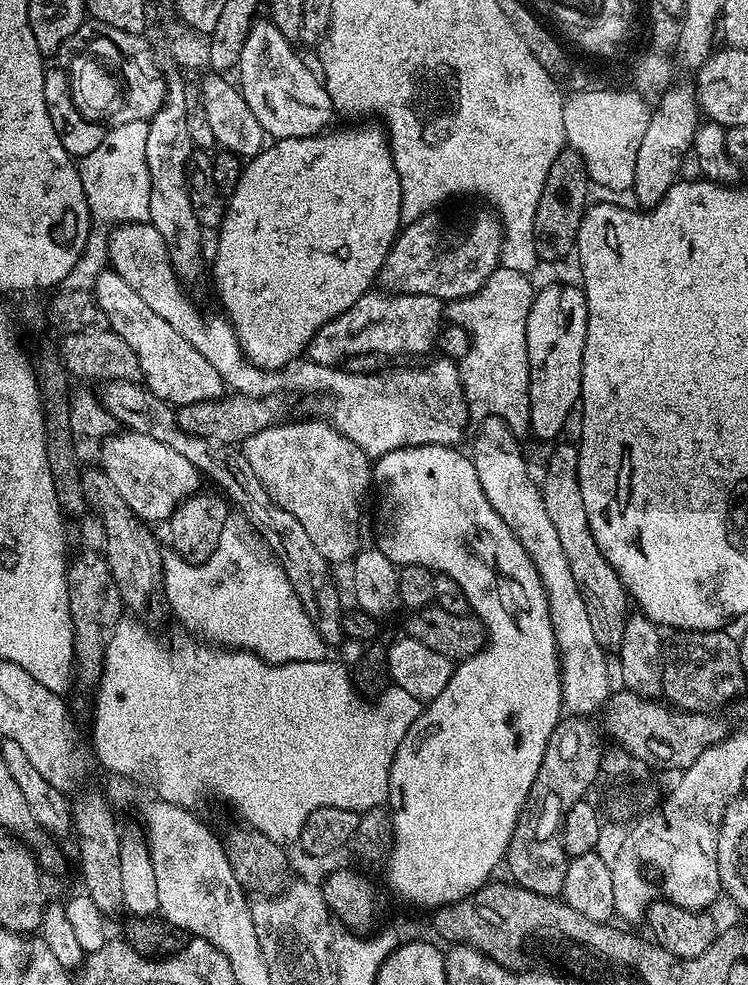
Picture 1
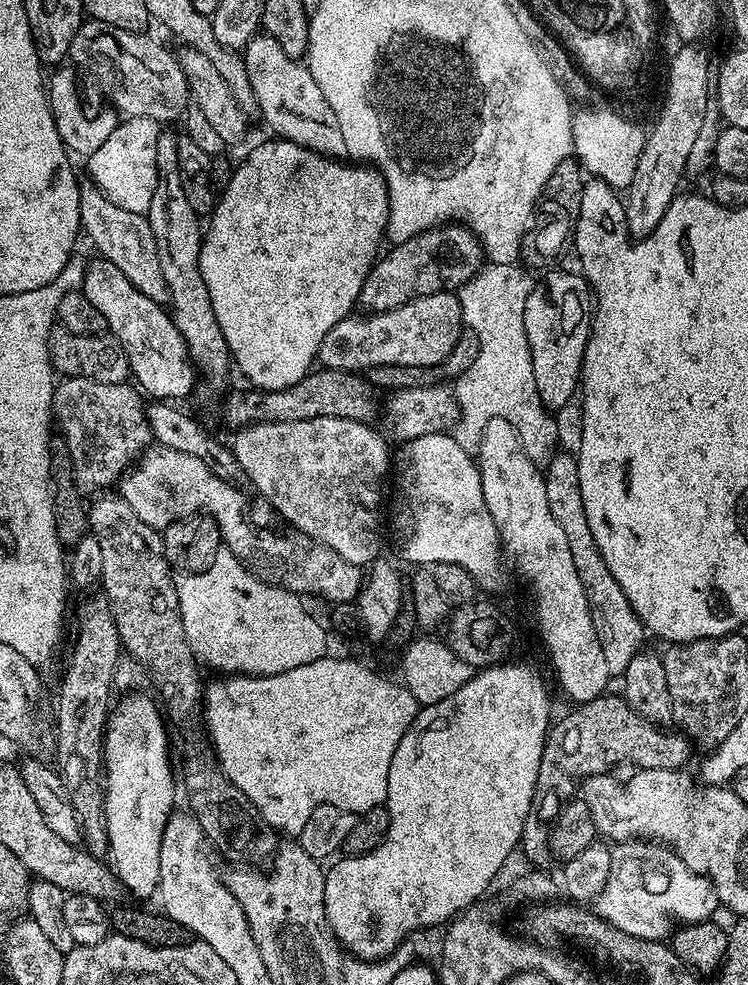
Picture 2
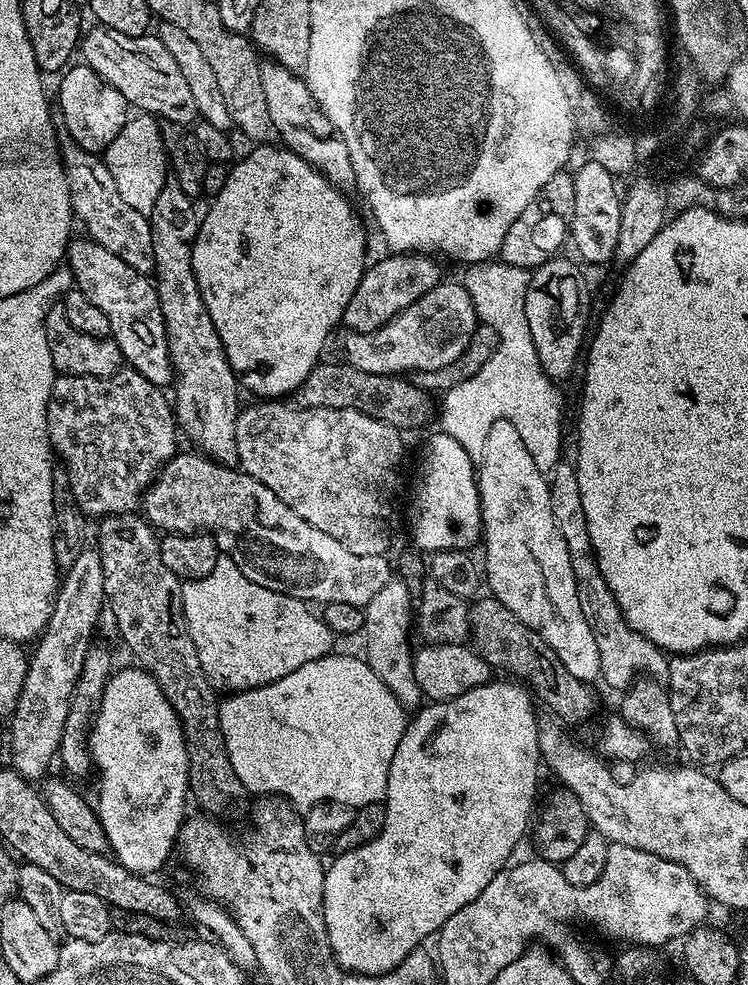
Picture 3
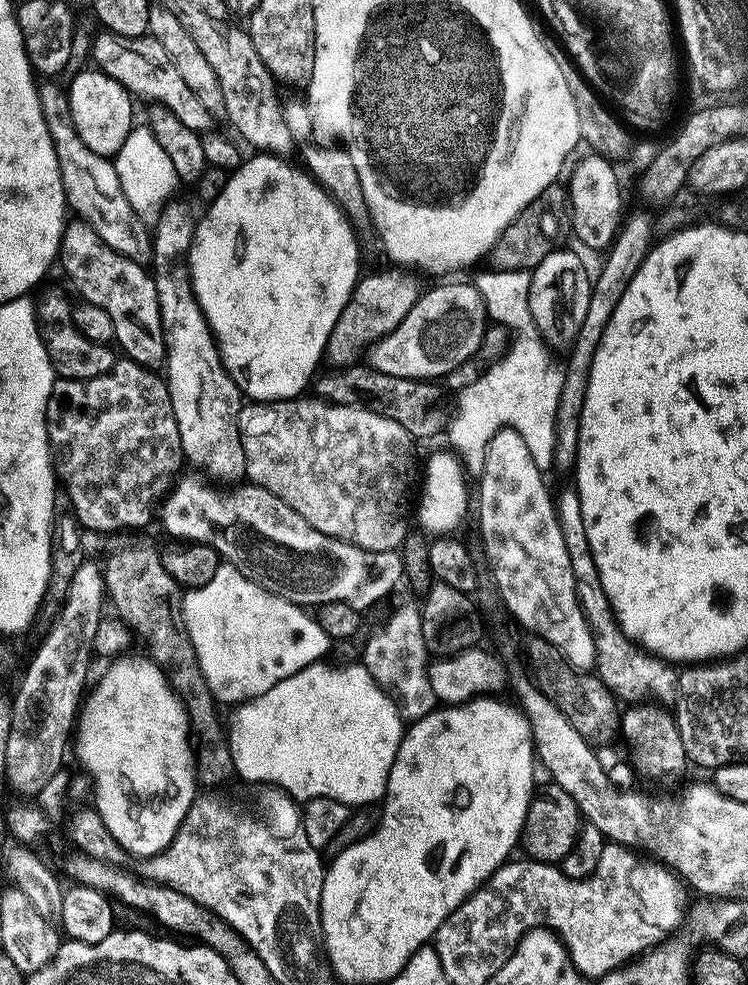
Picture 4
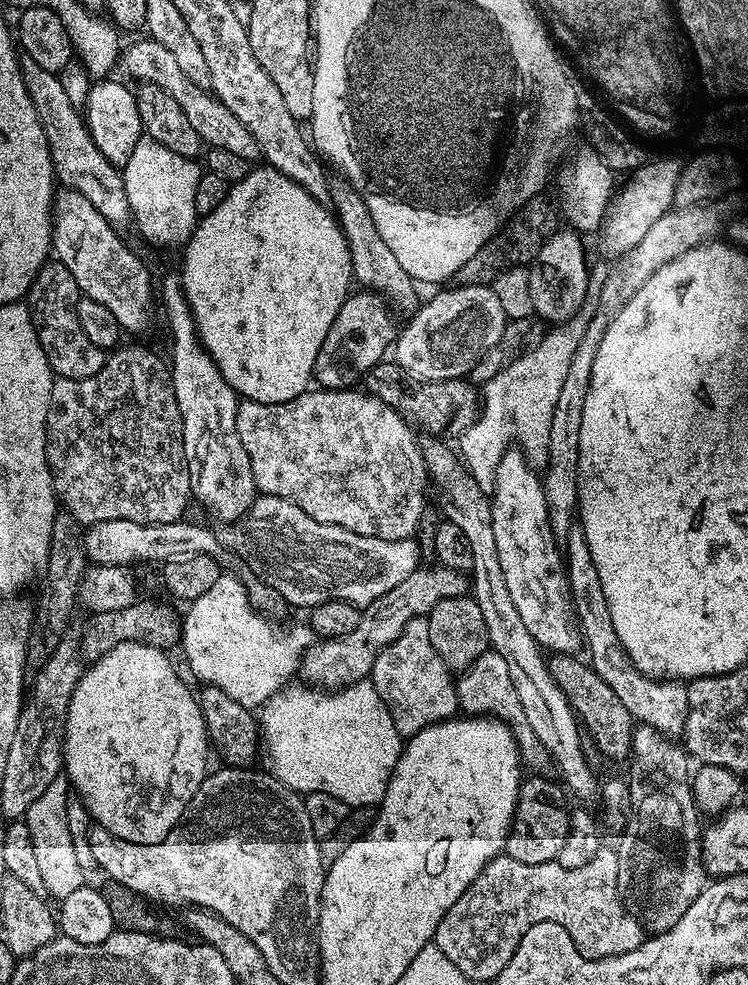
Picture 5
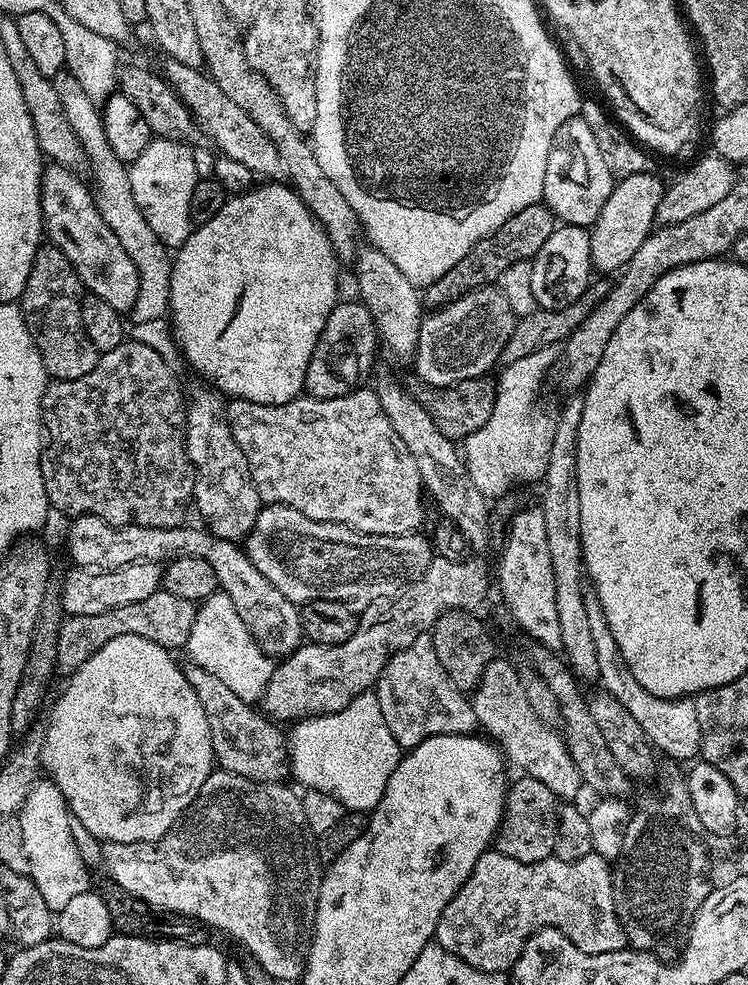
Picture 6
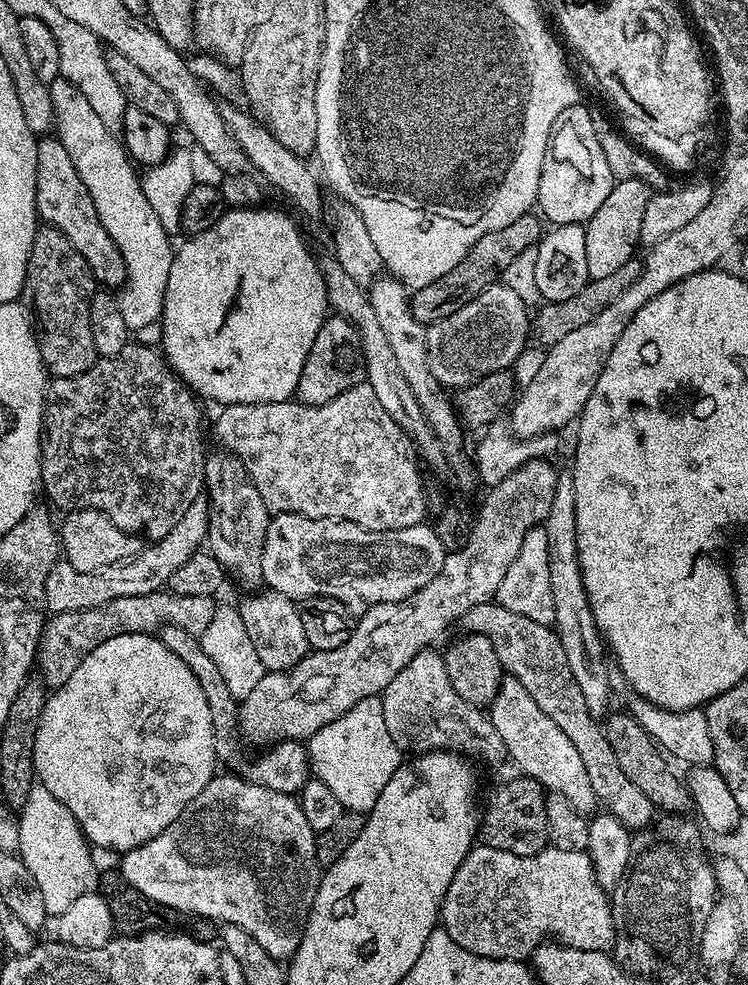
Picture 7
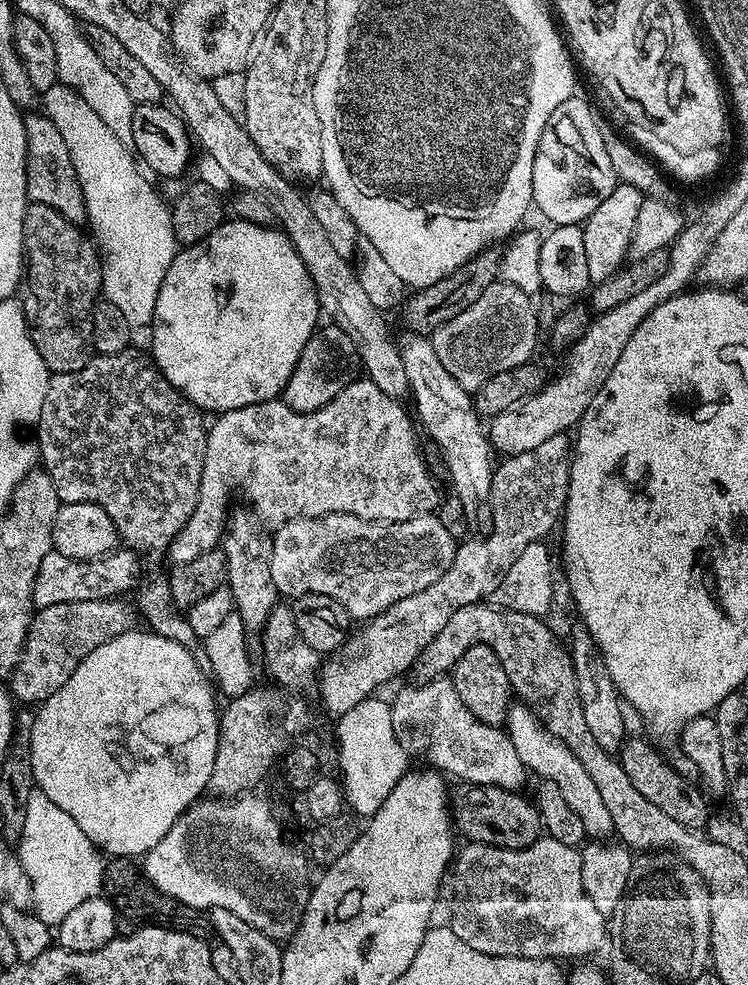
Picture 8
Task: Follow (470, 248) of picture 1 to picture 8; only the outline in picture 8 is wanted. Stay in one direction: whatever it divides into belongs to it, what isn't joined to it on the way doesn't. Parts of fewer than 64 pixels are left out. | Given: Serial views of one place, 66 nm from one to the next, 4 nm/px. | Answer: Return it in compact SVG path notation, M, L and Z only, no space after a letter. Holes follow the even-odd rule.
M328 322L325 325L325 328L323 325L313 332L306 346L302 346L302 354L294 366L294 374L290 374L284 387L283 402L295 412L313 412L326 406L346 385L357 379L361 371L360 355L354 342L350 342L350 337L338 330L336 324Z

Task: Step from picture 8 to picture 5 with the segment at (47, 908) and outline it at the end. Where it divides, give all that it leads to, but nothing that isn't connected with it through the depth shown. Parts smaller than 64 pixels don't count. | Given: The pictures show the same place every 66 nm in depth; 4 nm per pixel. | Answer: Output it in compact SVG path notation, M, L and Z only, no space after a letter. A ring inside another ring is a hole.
M67 775L57 776L43 791L42 796L30 806L26 815L30 842L34 846L44 889L56 902L64 900L66 894L74 894L74 890L78 890L85 883L84 868L80 865L80 856L76 853L75 842L72 841L72 828L68 825L68 792L70 796Z

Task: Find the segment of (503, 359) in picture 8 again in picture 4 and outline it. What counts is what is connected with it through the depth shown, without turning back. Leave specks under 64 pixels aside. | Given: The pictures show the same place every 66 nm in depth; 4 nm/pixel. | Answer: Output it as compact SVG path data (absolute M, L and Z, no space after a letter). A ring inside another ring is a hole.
M440 282L437 288L421 291L420 297L414 302L414 306L410 310L410 314L406 314L406 318L402 318L402 322L398 322L398 326L388 336L384 336L376 344L373 344L370 349L370 360L371 367L377 368L382 374L394 374L398 378L410 378L411 380L430 380L433 382L439 381L439 376L448 376L451 372L456 372L480 347L485 347L486 337L490 332L490 321L488 319L488 311L486 306L482 302L482 294L478 294L475 283L468 282L468 284L444 284L448 282Z

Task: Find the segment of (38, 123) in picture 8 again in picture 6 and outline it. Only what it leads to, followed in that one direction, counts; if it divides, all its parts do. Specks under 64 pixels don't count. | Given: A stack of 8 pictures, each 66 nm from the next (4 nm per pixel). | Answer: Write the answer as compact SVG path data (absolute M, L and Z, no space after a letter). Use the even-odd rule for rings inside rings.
M49 163L42 174L40 201L44 231L51 247L62 250L70 258L70 266L78 274L85 289L91 295L102 298L102 302L114 306L121 314L131 313L135 298L140 290L139 272L135 269L125 247L106 224L99 208L93 189L75 176L77 173L60 164Z

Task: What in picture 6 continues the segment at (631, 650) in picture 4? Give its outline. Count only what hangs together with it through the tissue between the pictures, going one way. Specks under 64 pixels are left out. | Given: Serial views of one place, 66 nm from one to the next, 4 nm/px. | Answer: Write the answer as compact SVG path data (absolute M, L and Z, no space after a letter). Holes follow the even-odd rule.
M585 591L584 601L590 631L594 637L594 651L598 657L599 687L626 706L627 712L631 713L631 717L642 726L646 739L657 753L665 752L672 760L695 761L700 756L702 740L695 699L667 700L650 694L650 690L646 690L642 682L638 682L638 678L630 674L622 658L622 650L618 650L618 642L614 642L614 634L610 634L610 622L606 622L606 614L602 614L602 606L598 602L595 591Z

